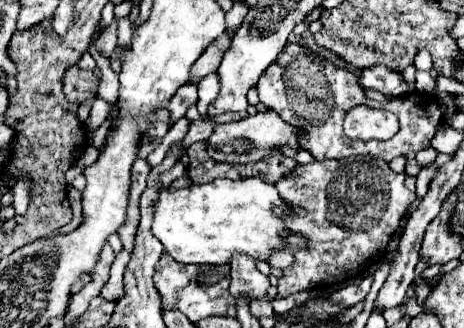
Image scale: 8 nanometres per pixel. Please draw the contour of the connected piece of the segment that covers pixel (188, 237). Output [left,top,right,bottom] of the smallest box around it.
[150,178,306,264]

